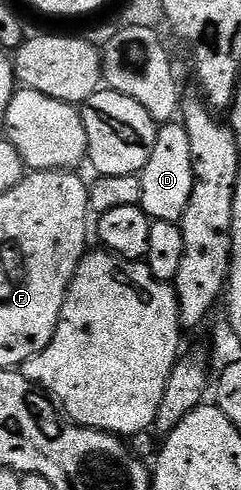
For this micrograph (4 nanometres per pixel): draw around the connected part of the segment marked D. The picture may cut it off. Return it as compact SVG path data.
M182 122L164 123L156 130L155 144L149 153L149 161L139 175L141 193L138 205L152 221L178 223L183 218L183 211L189 205L193 193L193 165L189 153L189 133Z

